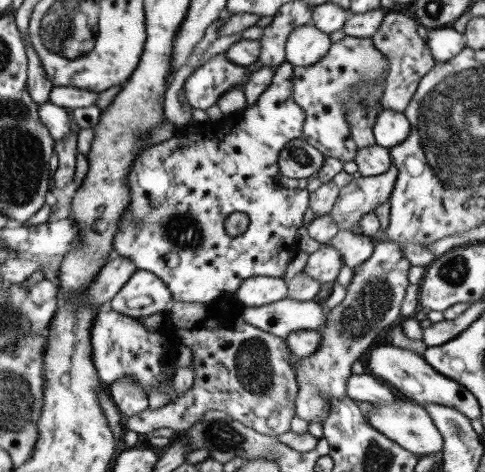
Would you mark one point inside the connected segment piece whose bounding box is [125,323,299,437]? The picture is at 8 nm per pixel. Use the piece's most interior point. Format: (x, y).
(244, 371)

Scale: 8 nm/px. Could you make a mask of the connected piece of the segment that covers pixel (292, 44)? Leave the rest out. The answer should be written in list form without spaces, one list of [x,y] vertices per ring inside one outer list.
[[[314,24],[297,26],[285,44],[285,60],[294,66],[310,66],[318,62],[331,47],[330,37]]]

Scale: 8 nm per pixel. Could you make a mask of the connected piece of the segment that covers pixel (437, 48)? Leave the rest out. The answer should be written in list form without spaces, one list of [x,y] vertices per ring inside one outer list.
[[[453,26],[430,29],[427,32],[427,45],[437,62],[454,58],[463,48],[467,47],[465,35],[456,31]]]

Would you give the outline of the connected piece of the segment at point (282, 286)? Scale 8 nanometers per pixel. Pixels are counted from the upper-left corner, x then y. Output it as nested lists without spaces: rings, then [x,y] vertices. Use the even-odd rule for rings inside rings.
[[[252,277],[243,280],[234,302],[238,306],[261,307],[287,297],[287,281],[283,277]]]

